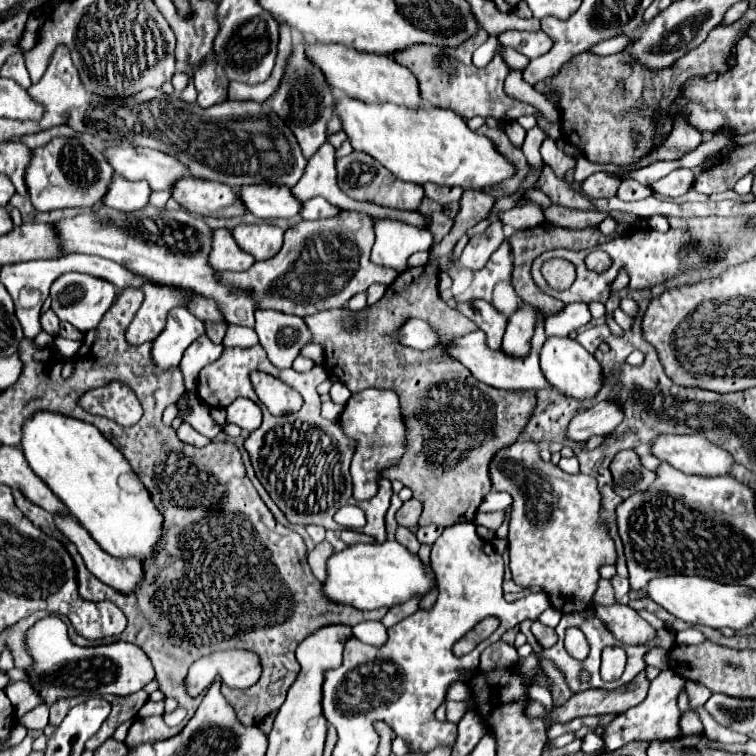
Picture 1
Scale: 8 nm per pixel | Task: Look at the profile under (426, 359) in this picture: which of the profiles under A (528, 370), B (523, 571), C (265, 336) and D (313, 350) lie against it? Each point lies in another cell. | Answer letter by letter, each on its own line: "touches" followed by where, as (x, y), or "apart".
A: touches (482, 381)
B: touches (492, 460)
C: touches (308, 329)
D: touches (323, 351)

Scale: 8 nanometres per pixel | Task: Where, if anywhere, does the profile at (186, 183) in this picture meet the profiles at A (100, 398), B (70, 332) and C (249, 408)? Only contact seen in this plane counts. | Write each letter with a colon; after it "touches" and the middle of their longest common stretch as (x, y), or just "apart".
A: apart
B: apart
C: apart

